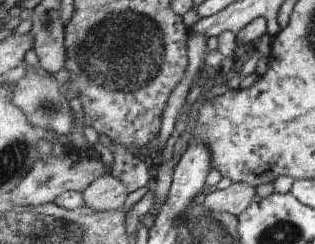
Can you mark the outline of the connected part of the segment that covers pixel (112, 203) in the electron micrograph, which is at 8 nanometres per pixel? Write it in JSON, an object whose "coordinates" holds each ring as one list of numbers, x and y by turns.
{"coordinates":[[110,172,93,179,92,183,82,191,85,206,99,212,121,210,126,203,127,193,126,184]]}

